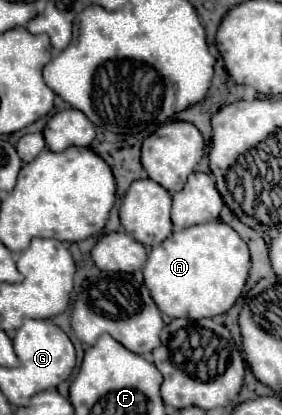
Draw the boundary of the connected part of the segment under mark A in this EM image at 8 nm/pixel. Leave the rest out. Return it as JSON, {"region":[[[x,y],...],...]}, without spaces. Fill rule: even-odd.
{"region":[[[208,222],[174,232],[160,246],[154,246],[148,254],[142,272],[144,272],[144,284],[148,286],[156,306],[160,306],[160,312],[164,312],[170,318],[200,320],[200,318],[220,316],[234,306],[236,298],[240,296],[246,284],[248,270],[250,270],[250,252],[248,246],[244,246],[244,240],[228,224]]]}

